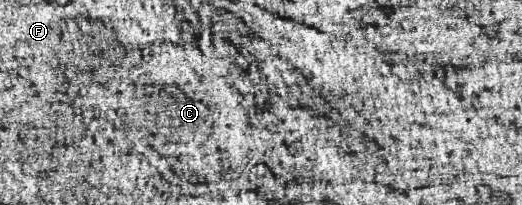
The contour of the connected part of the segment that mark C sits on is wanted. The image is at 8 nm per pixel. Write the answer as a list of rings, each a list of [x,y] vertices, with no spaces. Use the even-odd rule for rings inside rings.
[[[173,43],[147,47],[143,51],[143,63],[129,79],[123,81],[121,93],[115,99],[117,113],[123,117],[127,117],[129,113],[139,123],[139,139],[145,141],[159,155],[163,155],[173,171],[189,183],[217,183],[225,177],[227,171],[235,171],[249,163],[255,145],[249,107],[245,99],[217,73],[217,65],[209,57],[201,55],[197,49]]]

